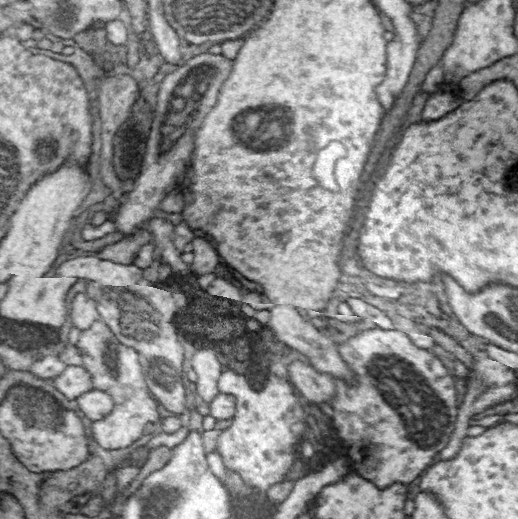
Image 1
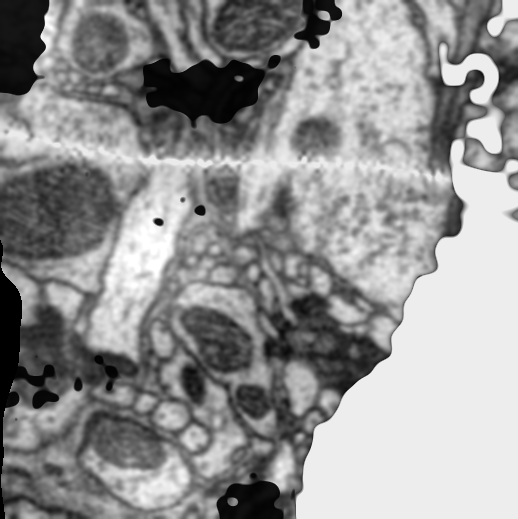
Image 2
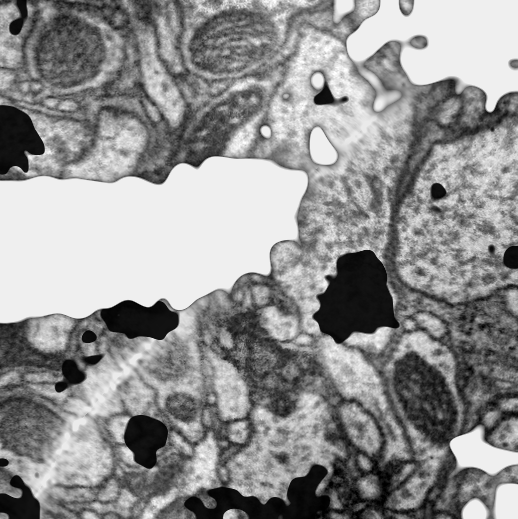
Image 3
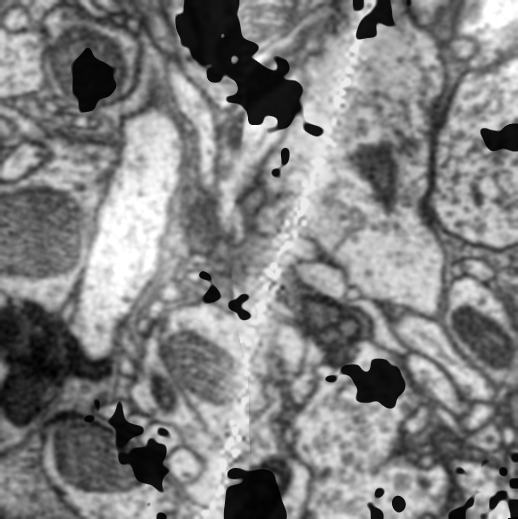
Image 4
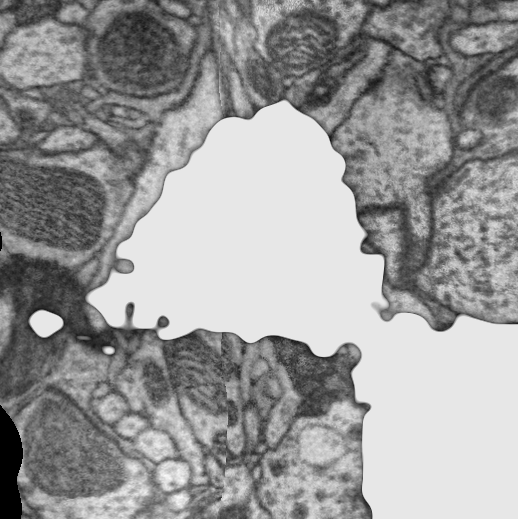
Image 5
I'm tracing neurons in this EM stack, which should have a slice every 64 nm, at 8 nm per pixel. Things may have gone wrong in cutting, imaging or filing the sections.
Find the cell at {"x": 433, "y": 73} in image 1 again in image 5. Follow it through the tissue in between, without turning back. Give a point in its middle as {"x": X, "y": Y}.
{"x": 469, "y": 139}

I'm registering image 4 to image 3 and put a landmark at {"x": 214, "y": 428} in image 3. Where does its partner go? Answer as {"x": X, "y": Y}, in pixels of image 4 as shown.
{"x": 275, "y": 392}

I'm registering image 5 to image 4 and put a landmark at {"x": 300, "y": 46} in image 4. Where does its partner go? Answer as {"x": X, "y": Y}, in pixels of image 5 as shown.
{"x": 332, "y": 84}

